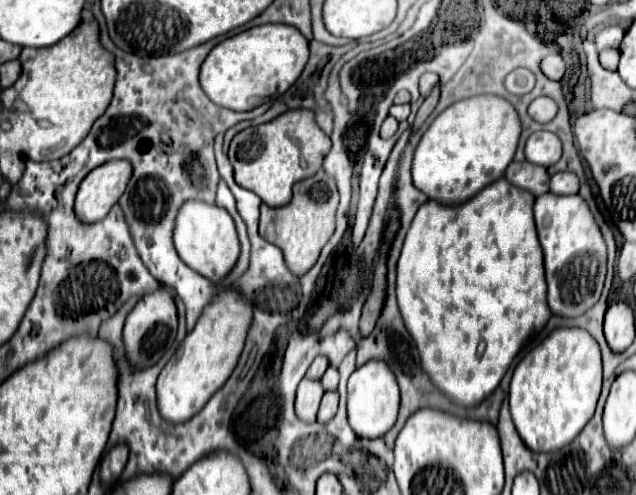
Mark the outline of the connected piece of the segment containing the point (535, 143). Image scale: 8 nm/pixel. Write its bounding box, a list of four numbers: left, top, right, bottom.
[525,132,561,166]

